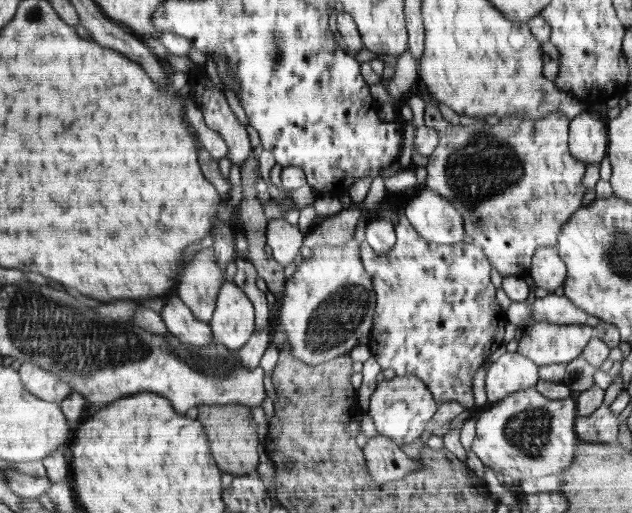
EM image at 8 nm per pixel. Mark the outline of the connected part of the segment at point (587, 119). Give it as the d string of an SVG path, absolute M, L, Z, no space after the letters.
M589 112L571 119L568 134L570 156L585 162L599 164L607 156L608 132L606 121L593 119Z

